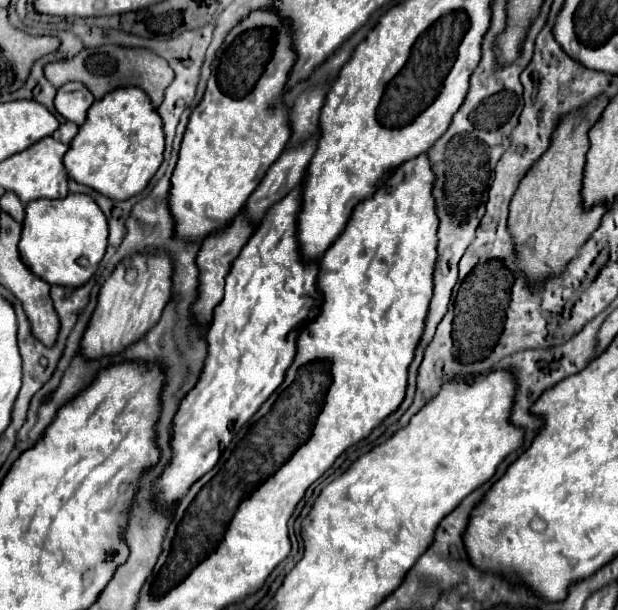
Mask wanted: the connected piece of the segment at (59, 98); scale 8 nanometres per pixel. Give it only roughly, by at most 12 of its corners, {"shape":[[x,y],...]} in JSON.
{"shape":[[79,82],[57,90],[55,110],[81,126],[93,94]]}

